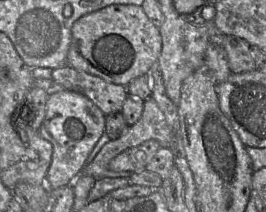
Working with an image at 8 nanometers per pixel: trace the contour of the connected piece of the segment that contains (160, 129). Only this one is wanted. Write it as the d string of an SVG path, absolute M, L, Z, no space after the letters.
M152 97L144 100L140 119L128 126L119 138L109 140L102 146L93 161L83 166L82 175L91 176L95 180L105 178L104 171L109 170L109 163L114 157L148 140L156 140L160 147L171 147L171 128L167 124L164 113Z

